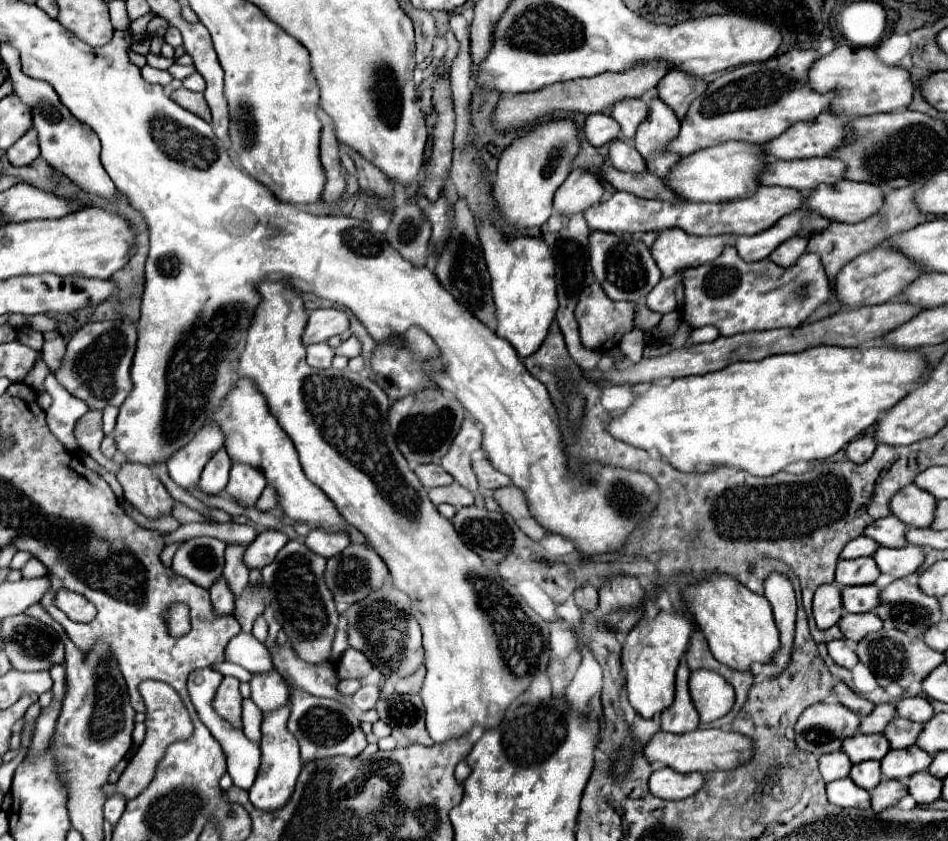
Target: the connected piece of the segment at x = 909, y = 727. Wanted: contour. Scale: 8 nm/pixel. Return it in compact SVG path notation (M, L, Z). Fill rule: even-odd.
M895 717L891 719L891 723L887 725L887 731L883 731L883 735L887 737L889 745L893 745L893 749L905 749L915 745L919 731L923 731L923 725L903 719L903 717Z

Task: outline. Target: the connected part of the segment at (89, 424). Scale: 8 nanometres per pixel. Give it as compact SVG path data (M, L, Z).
M87 411L87 415L83 415L77 425L75 425L75 437L79 441L79 447L89 453L101 467L105 467L107 471L111 471L113 475L119 471L119 463L103 457L103 453L99 451L99 445L103 441L103 431L101 431L101 411Z

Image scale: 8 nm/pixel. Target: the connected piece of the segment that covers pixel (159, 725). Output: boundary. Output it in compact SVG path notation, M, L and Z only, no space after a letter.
M143 681L139 685L139 691L143 695L145 707L147 707L147 735L145 741L141 743L141 747L137 749L137 753L131 757L129 765L125 767L121 779L115 785L105 785L105 793L111 797L115 791L123 793L127 799L137 797L141 791L145 791L145 787L149 787L149 783L155 777L155 769L159 765L159 759L163 759L165 749L181 739L187 739L193 733L194 728L190 728L190 720L188 720L188 712L185 712L185 705L181 703L179 695L175 695L173 687L167 687L165 683L159 681Z

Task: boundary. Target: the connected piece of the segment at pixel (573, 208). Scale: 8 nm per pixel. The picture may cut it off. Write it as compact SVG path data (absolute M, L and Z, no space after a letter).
M575 169L569 173L565 183L557 189L553 207L559 215L571 217L575 213L583 213L585 209L597 205L603 197L603 187L597 175Z

